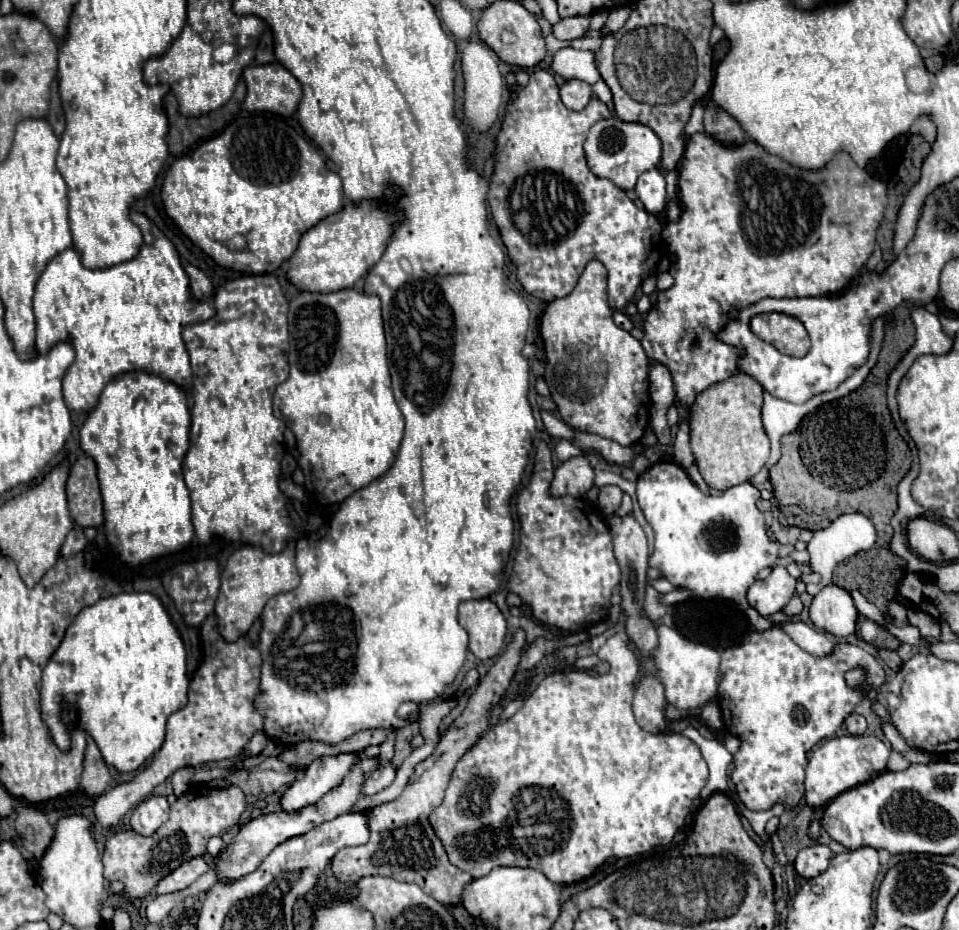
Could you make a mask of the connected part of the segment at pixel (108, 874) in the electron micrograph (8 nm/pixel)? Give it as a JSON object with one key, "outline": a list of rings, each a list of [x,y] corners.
{"outline":[[[193,786],[189,792],[177,798],[171,806],[169,820],[151,836],[139,836],[133,830],[115,832],[107,838],[103,852],[105,878],[109,882],[123,882],[125,894],[131,898],[145,898],[155,890],[155,884],[179,868],[179,864],[205,854],[207,840],[219,836],[221,832],[239,824],[243,812],[247,810],[247,798],[237,786],[229,788],[209,788]]]}

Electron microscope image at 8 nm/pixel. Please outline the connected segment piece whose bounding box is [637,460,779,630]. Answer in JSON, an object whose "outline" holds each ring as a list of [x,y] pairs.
{"outline":[[[665,460],[653,464],[639,476],[637,500],[655,532],[655,552],[649,558],[651,568],[661,570],[673,586],[685,586],[699,598],[719,596],[735,600],[747,612],[755,630],[771,628],[771,622],[745,600],[745,592],[755,582],[755,574],[775,566],[779,550],[779,544],[767,534],[763,514],[755,506],[759,490],[753,484],[745,482],[705,496],[679,464]]]}

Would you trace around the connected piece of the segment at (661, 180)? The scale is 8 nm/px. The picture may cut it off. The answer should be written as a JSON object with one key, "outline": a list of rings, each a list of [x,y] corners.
{"outline":[[[647,170],[639,176],[637,184],[635,184],[635,192],[639,196],[639,200],[643,202],[647,212],[653,214],[661,214],[665,208],[665,200],[667,200],[667,190],[665,190],[667,182],[661,170]]]}

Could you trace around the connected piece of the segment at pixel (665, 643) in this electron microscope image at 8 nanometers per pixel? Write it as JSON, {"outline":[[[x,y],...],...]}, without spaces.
{"outline":[[[657,626],[659,634],[659,646],[653,652],[653,660],[659,668],[659,676],[665,684],[665,698],[675,708],[697,708],[703,706],[707,700],[711,700],[717,694],[717,668],[719,668],[719,652],[691,642],[683,638],[677,630],[671,630],[667,626]]]}

